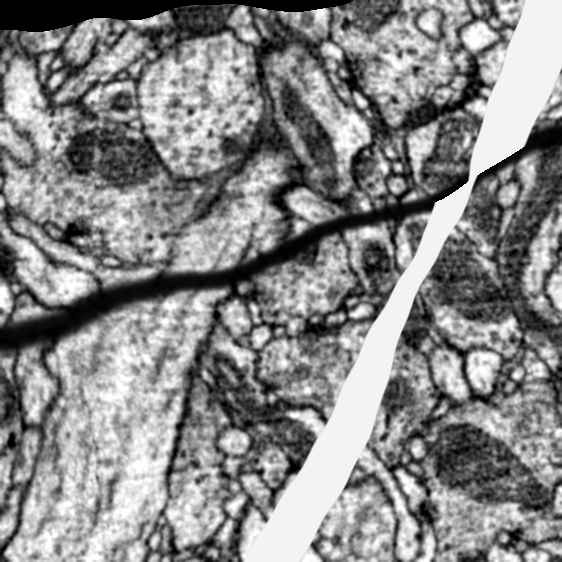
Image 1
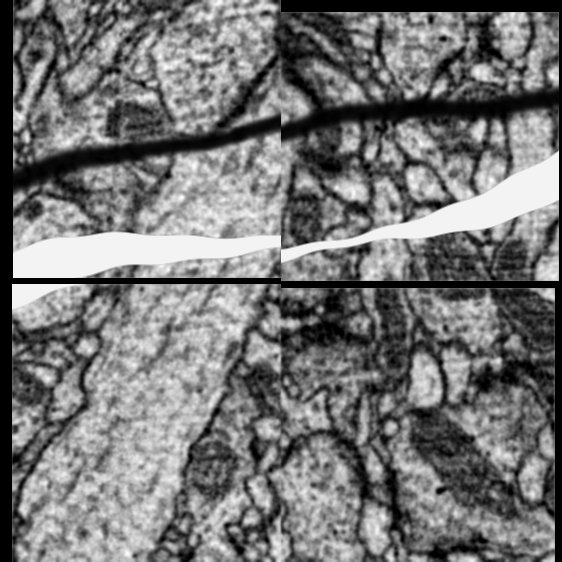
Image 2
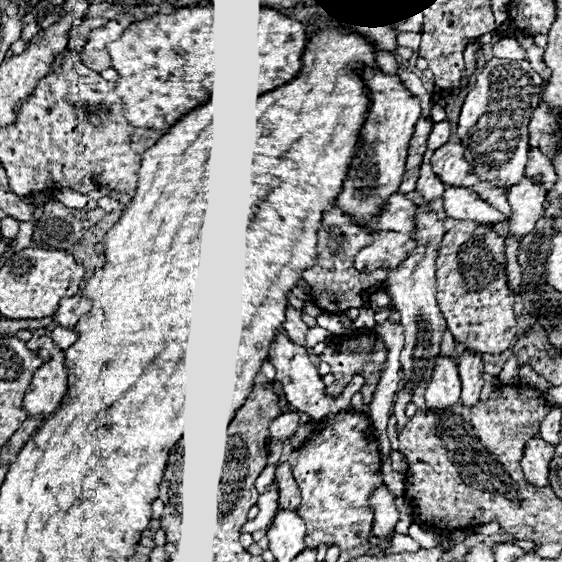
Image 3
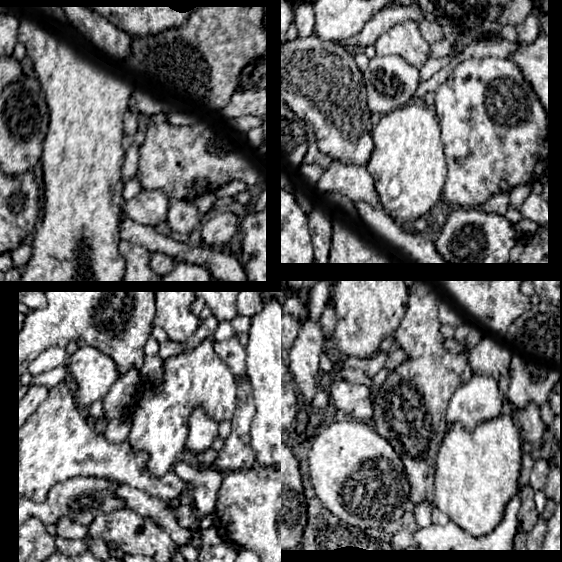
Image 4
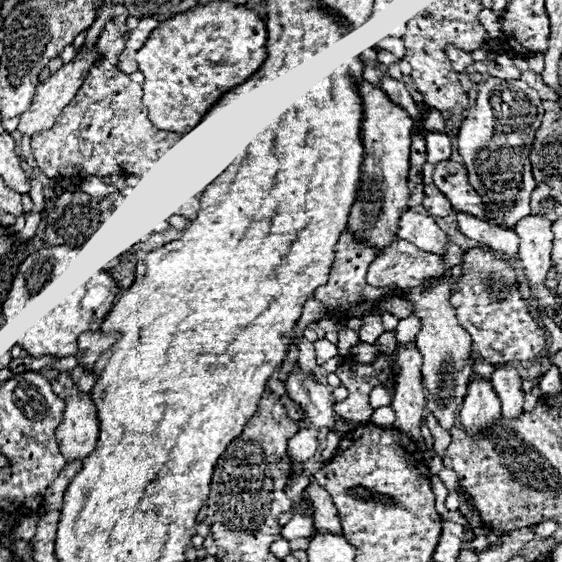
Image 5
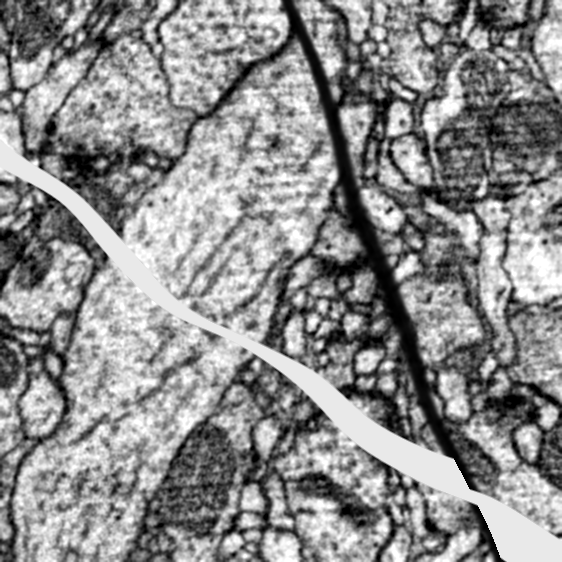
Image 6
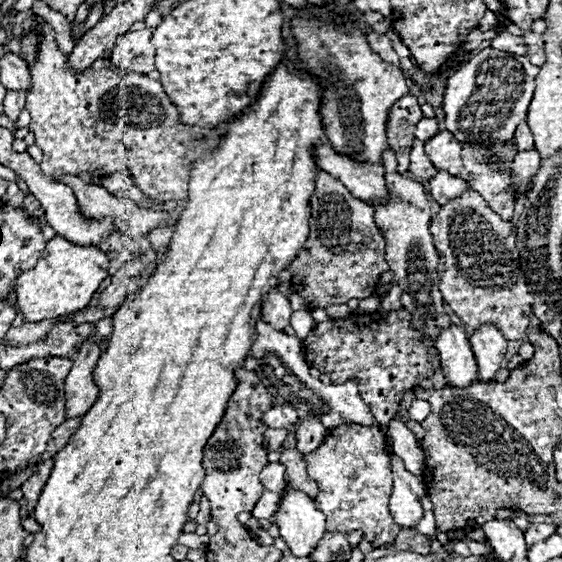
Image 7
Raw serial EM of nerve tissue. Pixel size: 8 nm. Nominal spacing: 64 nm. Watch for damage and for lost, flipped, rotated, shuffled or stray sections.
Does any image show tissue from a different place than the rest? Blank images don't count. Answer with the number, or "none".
4

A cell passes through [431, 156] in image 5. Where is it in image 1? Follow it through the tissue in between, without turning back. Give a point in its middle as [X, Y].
[398, 185]

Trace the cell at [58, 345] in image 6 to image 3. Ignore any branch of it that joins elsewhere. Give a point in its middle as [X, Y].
[73, 308]

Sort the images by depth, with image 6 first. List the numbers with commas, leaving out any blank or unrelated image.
6, 5, 3, 2, 7, 1

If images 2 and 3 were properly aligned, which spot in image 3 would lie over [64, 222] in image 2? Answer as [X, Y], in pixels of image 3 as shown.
[54, 270]

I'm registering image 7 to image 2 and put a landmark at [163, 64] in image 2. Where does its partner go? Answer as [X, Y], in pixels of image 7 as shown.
[163, 57]

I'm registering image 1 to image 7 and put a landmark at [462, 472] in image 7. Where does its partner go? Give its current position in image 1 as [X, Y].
[464, 505]

